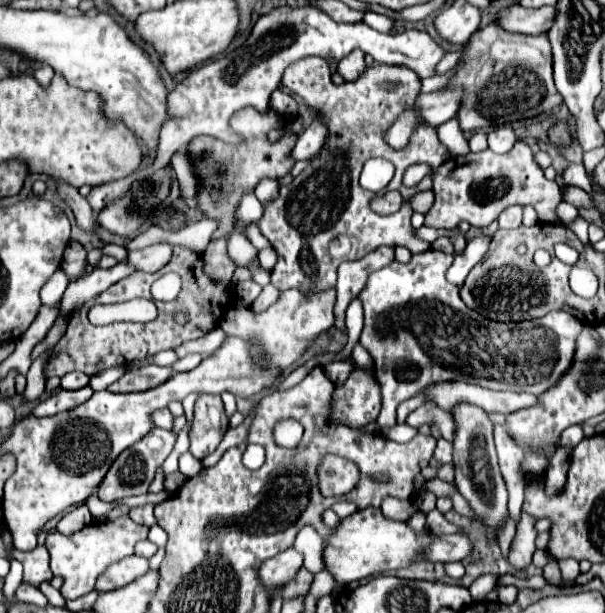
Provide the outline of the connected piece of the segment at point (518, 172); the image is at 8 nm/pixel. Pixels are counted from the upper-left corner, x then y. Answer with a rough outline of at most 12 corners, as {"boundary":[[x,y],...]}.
{"boundary":[[527,143],[451,157],[425,225],[485,229],[511,205],[559,221],[561,187]]}

